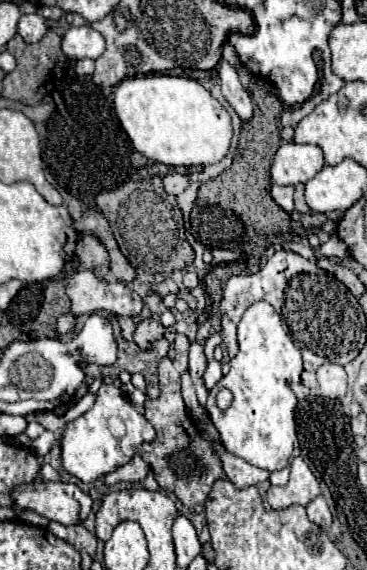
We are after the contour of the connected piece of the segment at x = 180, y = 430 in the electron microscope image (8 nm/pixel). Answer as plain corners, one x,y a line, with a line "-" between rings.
184,335
176,337
176,359
170,361
164,357
158,365
158,377
160,377
160,397
154,401
144,403
144,417
152,423
156,429
156,439
152,443
144,443
138,453
144,457
144,461
150,465
158,485
170,493
174,493
184,507
188,507
192,513
202,513
206,497
210,495
212,483
216,479
224,477
222,463
216,457
212,445
200,437
192,417
188,415
182,395
180,395
180,373
188,367
188,345
190,341

